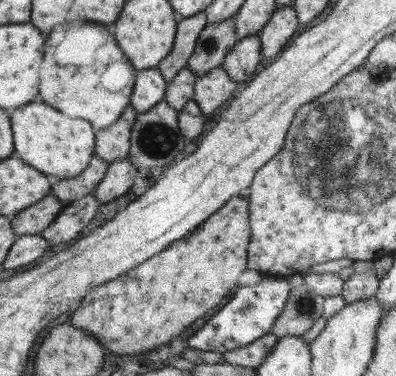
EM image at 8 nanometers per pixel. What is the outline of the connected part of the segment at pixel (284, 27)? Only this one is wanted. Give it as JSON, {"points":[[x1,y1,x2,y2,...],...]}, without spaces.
{"points":[[293,4,278,5,269,22,258,33,262,58,275,58,299,28]]}

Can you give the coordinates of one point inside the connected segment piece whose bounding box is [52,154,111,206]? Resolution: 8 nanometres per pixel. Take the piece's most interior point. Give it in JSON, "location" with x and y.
{"location":[68,191]}

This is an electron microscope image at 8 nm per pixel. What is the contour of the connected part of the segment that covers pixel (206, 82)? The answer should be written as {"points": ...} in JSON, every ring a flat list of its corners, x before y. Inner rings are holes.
{"points":[[223,66,216,67,208,71,208,74,196,77,193,99,202,114,210,114,230,98,230,94,236,90,236,84]]}

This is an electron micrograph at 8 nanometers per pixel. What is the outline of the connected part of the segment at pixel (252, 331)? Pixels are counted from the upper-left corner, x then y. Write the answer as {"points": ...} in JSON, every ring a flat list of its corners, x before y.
{"points":[[264,276,250,287,240,287,236,296,228,301,206,324,190,338,190,348,204,352,225,353,254,343,272,329,278,315,287,303,291,290,287,278]]}

